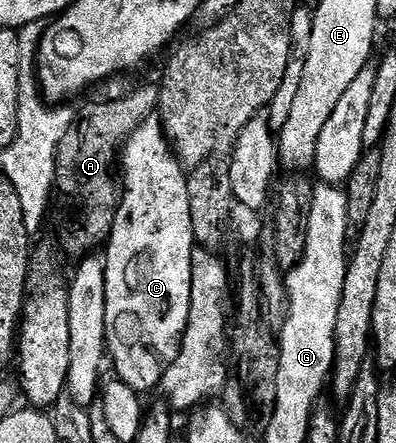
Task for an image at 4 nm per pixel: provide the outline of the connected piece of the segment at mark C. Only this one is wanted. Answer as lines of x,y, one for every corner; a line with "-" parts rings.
152,114
142,120
135,127
133,134
125,141
121,149
121,199
119,209
113,222
111,237
107,239
105,245
105,338
107,339
107,355
109,364
115,367
114,375
125,386
129,386
135,392
146,394
160,387
163,382
165,370
173,366
173,358
181,350
183,335
189,322
189,294
191,293
190,264
191,255
196,250
195,235
193,234
193,218
189,218
189,190
187,189
188,173
184,165
180,164
175,153
171,151
171,141
168,140
165,130
163,129
162,119
158,115

